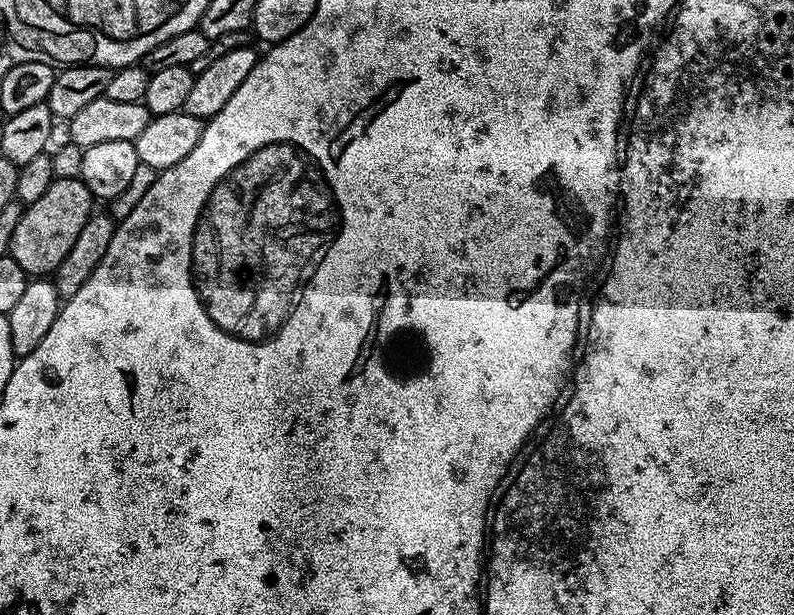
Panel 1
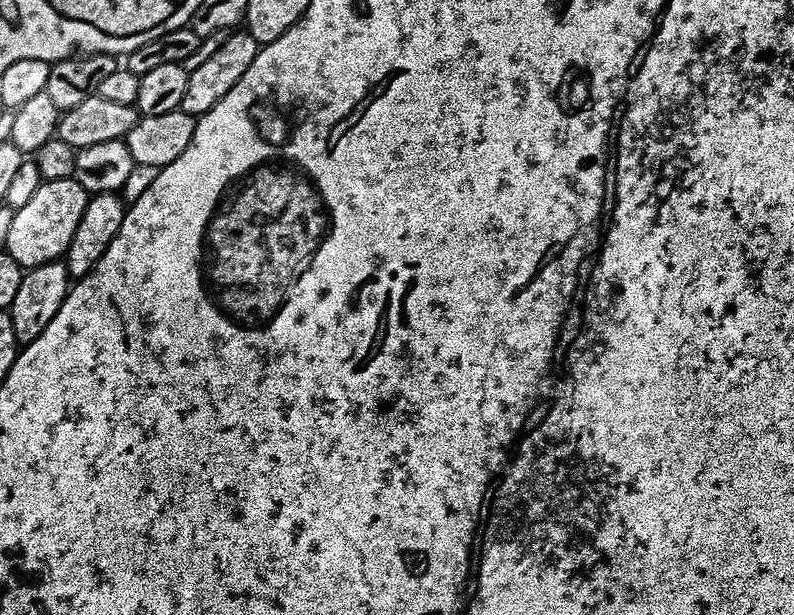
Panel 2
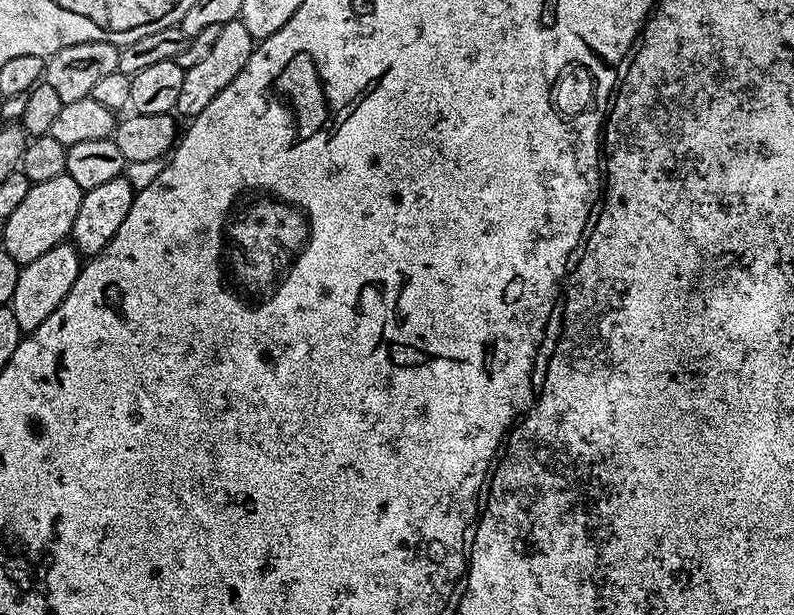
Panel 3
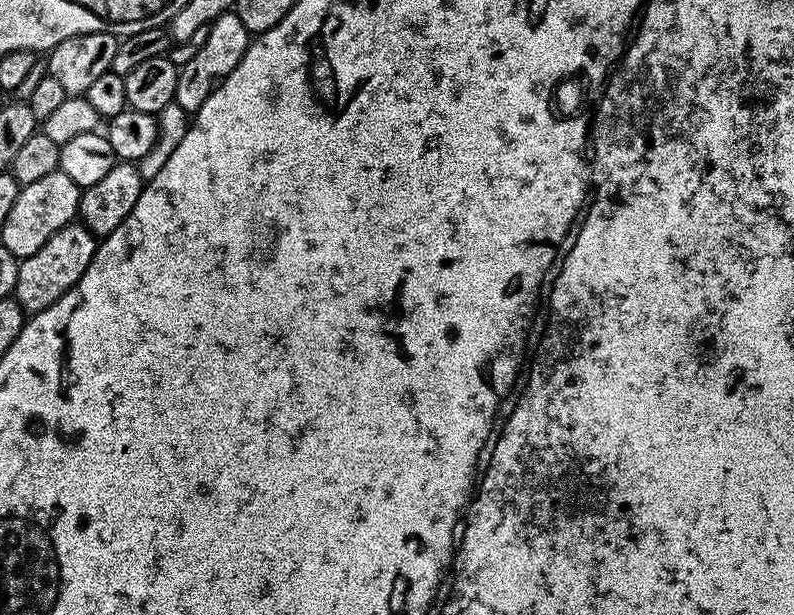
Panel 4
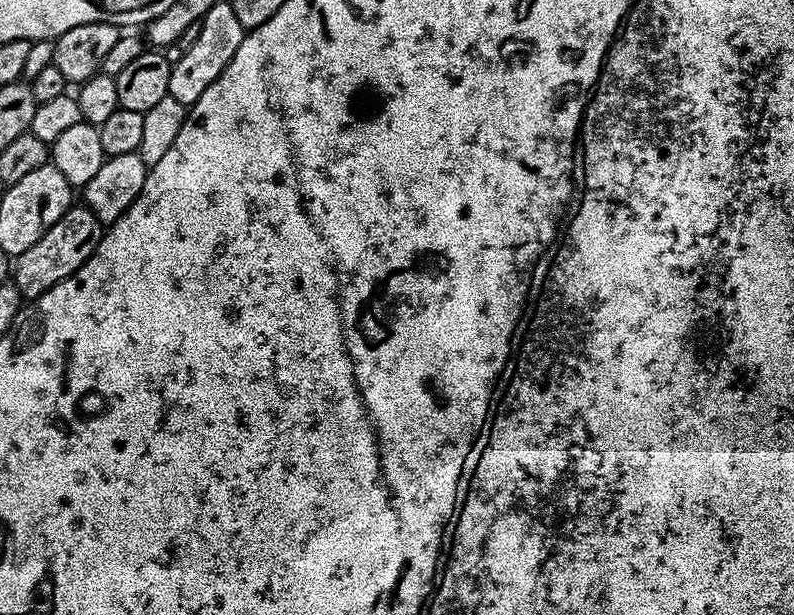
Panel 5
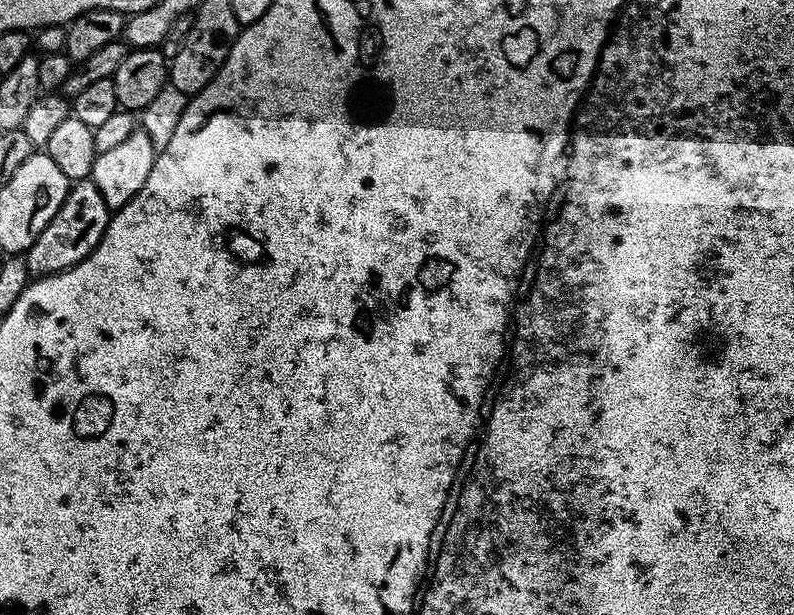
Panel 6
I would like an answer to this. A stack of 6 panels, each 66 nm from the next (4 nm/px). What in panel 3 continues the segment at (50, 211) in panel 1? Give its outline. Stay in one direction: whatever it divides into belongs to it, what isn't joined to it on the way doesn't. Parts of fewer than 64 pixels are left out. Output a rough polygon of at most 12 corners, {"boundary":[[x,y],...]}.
{"boundary":[[66,174],[31,185],[3,221],[23,266],[71,237],[85,189]]}

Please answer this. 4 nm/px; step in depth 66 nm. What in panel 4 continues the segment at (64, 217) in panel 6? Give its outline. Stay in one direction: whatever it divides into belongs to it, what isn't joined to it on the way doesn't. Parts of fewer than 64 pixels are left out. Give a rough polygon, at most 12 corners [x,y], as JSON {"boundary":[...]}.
{"boundary":[[73,222],[20,260],[14,298],[25,313],[77,287],[97,243]]}

